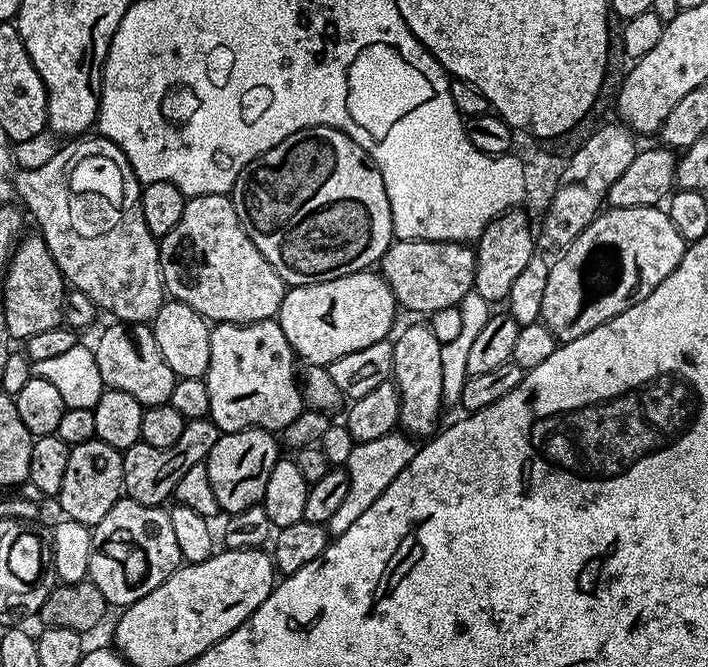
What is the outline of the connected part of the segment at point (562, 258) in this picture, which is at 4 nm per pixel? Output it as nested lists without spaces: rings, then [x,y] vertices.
[[[609,207],[601,211],[552,263],[550,278],[546,278],[546,290],[542,290],[539,323],[548,327],[558,342],[582,338],[582,334],[594,330],[594,326],[602,326],[602,322],[622,314],[622,310],[651,294],[678,266],[684,257],[685,247],[686,241],[680,237],[678,230],[674,230],[674,222],[670,222],[663,207]]]

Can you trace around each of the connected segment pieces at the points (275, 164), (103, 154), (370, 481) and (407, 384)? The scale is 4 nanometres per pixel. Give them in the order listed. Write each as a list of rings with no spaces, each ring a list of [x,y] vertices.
[[[326,126],[303,128],[290,134],[290,138],[282,138],[282,142],[278,142],[278,146],[266,150],[261,156],[254,158],[244,167],[242,174],[238,174],[236,184],[232,187],[230,195],[234,210],[246,230],[246,234],[250,234],[250,242],[254,242],[254,246],[258,246],[258,250],[262,250],[262,258],[266,258],[266,262],[270,262],[270,266],[274,266],[274,270],[288,286],[306,286],[318,282],[330,282],[334,278],[342,278],[346,274],[371,269],[383,258],[384,251],[389,248],[394,239],[390,198],[386,194],[382,174],[376,169],[376,165],[372,163],[366,150],[362,150],[362,146],[358,146],[358,142],[354,142],[345,132],[339,132],[336,128],[327,128]]]
[[[99,134],[92,135],[65,143],[68,145],[65,148],[63,145],[54,158],[46,162],[46,166],[37,167],[40,172],[32,168],[32,176],[20,174],[20,189],[15,195],[30,216],[32,211],[40,227],[37,228],[39,235],[44,237],[54,262],[58,262],[65,281],[75,291],[86,294],[86,298],[95,302],[97,309],[104,311],[105,308],[117,321],[148,324],[166,299],[164,278],[160,275],[160,245],[142,218],[139,205],[142,185],[136,179],[126,154],[114,142]]]
[[[404,434],[374,438],[374,442],[356,443],[354,450],[350,450],[350,458],[346,465],[348,473],[346,498],[342,506],[338,506],[338,514],[334,514],[334,518],[330,518],[327,522],[326,527],[329,533],[337,537],[346,530],[350,530],[350,526],[354,526],[354,522],[358,522],[358,518],[362,518],[362,514],[366,514],[366,510],[370,510],[370,506],[378,502],[386,486],[390,486],[390,482],[394,482],[394,478],[402,474],[402,470],[414,458],[416,450],[417,445]]]
[[[431,323],[408,324],[400,332],[400,337],[392,340],[394,362],[391,379],[400,395],[399,427],[409,437],[428,438],[437,431],[440,420],[440,406],[444,404],[442,394],[442,350],[444,345],[434,338]]]

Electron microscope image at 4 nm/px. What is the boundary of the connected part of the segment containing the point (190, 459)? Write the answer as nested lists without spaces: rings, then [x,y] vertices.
[[[211,418],[203,420],[189,420],[182,430],[182,438],[174,442],[174,446],[159,448],[146,443],[135,444],[123,449],[124,457],[124,486],[123,495],[134,502],[142,502],[146,506],[155,508],[163,505],[164,499],[175,493],[178,481],[190,466],[207,461],[208,452],[214,450],[214,442],[222,435],[216,423]]]

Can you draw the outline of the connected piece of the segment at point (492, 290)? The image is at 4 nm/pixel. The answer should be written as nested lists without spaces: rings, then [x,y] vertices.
[[[524,210],[502,212],[495,216],[480,235],[479,240],[475,241],[476,282],[474,290],[485,302],[507,301],[510,286],[514,286],[518,273],[525,268],[526,262],[530,262],[530,258],[536,252],[534,224],[528,221],[526,213],[520,211]]]

